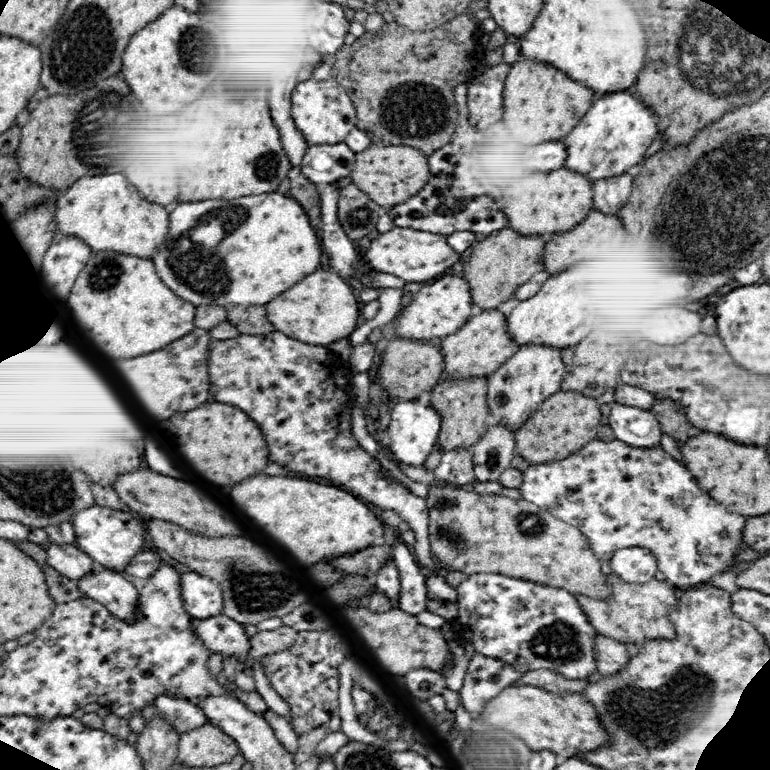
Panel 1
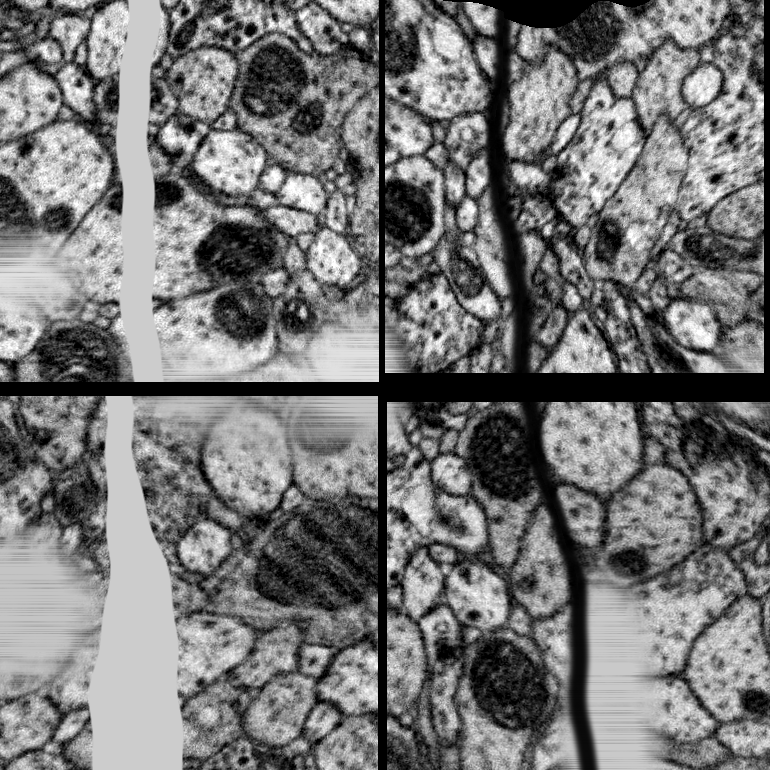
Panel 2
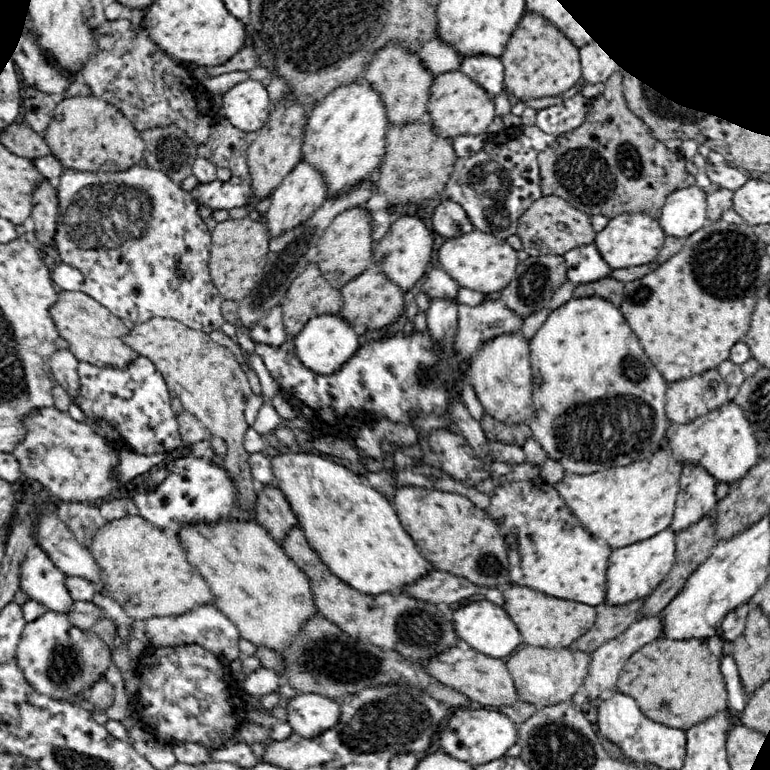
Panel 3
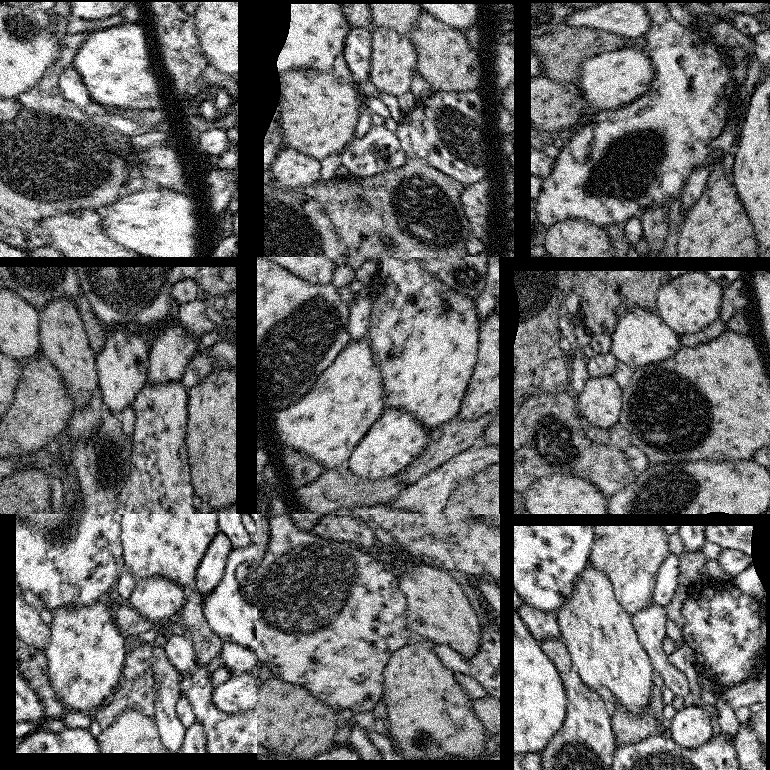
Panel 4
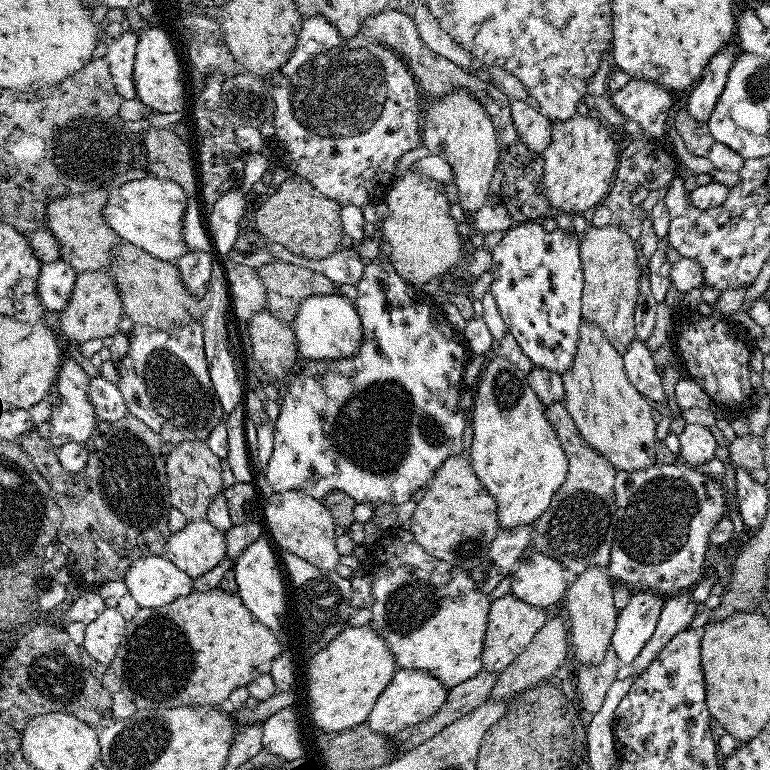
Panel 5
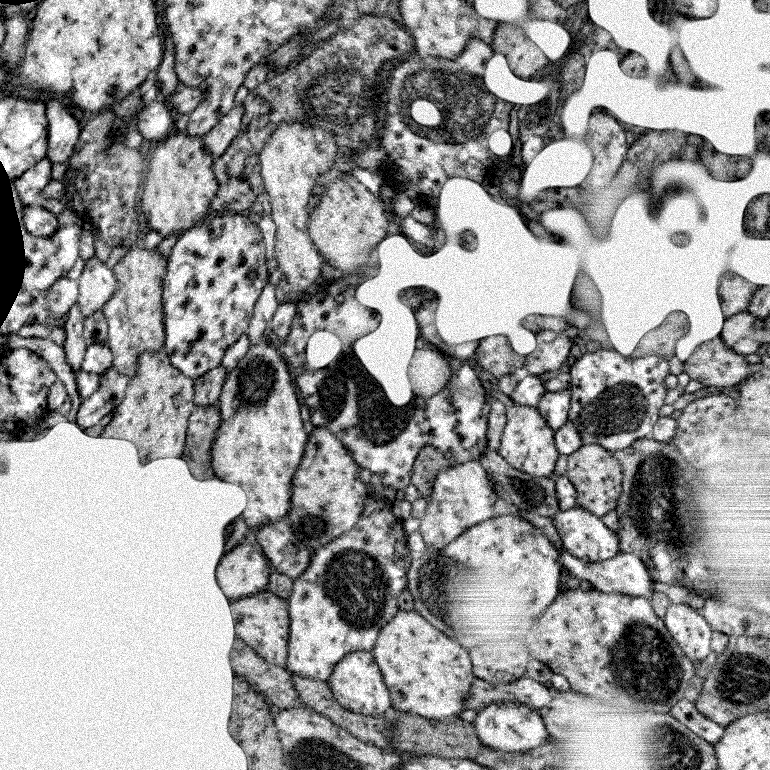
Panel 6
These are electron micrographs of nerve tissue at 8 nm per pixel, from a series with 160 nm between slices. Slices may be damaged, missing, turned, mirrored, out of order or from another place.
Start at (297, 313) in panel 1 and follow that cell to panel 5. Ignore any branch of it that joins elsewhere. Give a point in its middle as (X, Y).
(296, 522)

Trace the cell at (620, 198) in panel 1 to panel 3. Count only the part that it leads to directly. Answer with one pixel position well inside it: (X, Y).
(438, 56)

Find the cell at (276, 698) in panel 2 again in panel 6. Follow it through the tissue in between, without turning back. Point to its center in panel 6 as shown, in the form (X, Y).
(707, 360)

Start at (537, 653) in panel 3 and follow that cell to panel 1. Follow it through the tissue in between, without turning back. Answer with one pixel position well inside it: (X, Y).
(103, 456)

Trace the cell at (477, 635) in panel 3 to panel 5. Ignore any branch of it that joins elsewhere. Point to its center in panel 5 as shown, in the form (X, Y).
(540, 581)

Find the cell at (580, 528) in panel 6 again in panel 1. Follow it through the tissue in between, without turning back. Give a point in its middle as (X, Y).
(323, 112)

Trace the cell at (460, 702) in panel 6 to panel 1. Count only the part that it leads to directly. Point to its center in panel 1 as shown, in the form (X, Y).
(122, 314)

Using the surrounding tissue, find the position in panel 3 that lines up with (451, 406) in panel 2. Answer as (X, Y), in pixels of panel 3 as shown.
(245, 692)

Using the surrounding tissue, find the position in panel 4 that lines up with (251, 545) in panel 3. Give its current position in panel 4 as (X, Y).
(571, 603)

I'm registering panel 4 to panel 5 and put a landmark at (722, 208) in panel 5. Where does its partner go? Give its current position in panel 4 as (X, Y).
(243, 709)

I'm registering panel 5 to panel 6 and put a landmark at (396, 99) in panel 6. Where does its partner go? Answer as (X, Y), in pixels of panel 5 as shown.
(381, 96)

